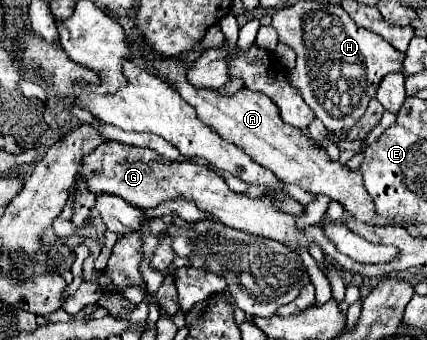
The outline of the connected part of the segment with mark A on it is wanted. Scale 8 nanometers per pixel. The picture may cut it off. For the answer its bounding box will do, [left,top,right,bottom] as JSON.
[150,58,390,224]

